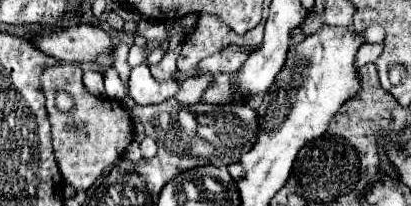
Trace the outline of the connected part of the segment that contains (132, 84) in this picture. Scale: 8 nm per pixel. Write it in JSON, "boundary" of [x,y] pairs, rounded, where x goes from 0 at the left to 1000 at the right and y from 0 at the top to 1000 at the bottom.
{"boundary":[[[333,316],[319,335],[314,383],[314,461],[338,510],[377,510],[421,471],[436,432],[431,393],[377,393],[363,354],[358,316]]]}

